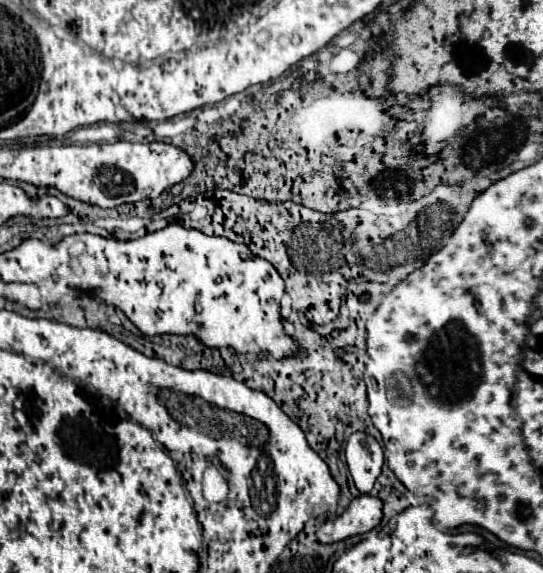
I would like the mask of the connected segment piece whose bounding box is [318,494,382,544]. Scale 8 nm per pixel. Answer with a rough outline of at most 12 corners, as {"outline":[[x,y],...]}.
{"outline":[[362,494],[318,530],[322,544],[364,534],[382,520],[382,500]]}

